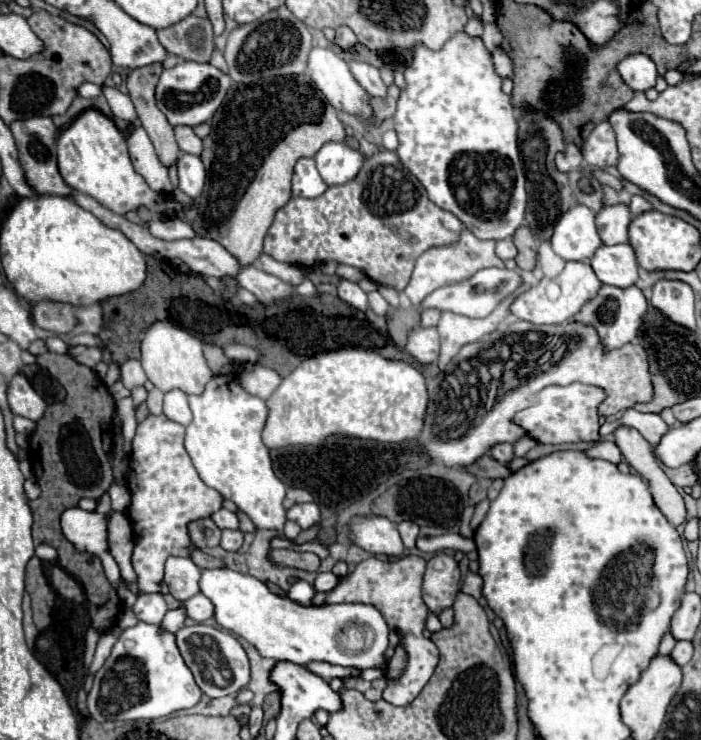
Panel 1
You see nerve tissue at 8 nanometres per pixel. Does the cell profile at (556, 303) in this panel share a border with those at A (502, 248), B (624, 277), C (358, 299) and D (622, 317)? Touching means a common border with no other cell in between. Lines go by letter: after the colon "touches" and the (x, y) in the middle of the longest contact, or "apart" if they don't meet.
A: apart
B: touches (595, 273)
C: apart
D: touches (587, 301)

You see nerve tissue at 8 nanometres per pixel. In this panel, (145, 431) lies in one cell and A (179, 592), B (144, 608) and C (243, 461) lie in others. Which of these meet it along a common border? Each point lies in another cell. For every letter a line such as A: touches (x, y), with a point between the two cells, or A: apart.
A: touches (165, 561)
B: touches (148, 591)
C: touches (195, 467)

